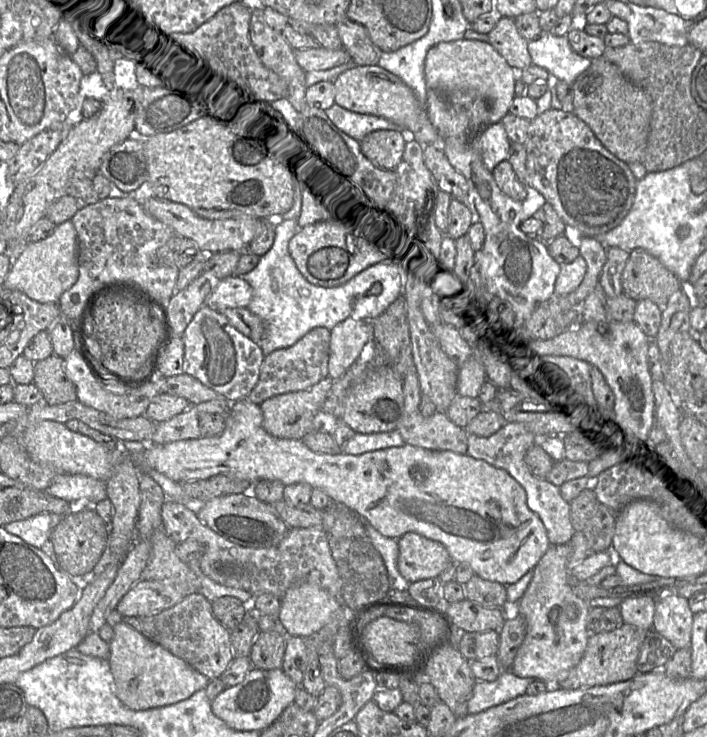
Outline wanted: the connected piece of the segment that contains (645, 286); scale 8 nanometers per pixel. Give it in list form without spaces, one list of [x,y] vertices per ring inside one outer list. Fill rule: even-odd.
[[[644,249],[630,252],[622,273],[623,294],[635,301],[650,300],[664,307],[683,284],[656,257]]]

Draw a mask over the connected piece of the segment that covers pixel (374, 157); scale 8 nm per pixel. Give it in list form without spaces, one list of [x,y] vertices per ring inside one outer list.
[[[378,130],[366,135],[359,145],[362,155],[371,165],[395,171],[402,160],[406,142],[398,131]]]

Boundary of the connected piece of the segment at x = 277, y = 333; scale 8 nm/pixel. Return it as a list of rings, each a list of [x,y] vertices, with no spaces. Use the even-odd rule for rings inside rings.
[[[281,220],[275,222],[275,239],[271,249],[260,257],[259,264],[249,273],[241,275],[253,289],[252,299],[247,308],[258,316],[264,324],[264,334],[259,342],[256,342],[266,356],[275,350],[288,348],[297,343],[309,331],[317,327],[332,329],[347,318],[354,320],[374,321],[386,309],[402,295],[405,276],[389,261],[373,265],[347,283],[338,287],[324,288],[311,284],[298,270],[289,253],[289,242],[298,230],[297,220]]]

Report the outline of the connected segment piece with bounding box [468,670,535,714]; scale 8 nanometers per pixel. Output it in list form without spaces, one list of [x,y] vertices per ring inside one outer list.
[[[504,670],[494,681],[477,680],[468,702],[468,714],[482,712],[526,694],[528,685],[534,680],[518,677],[510,670]]]

